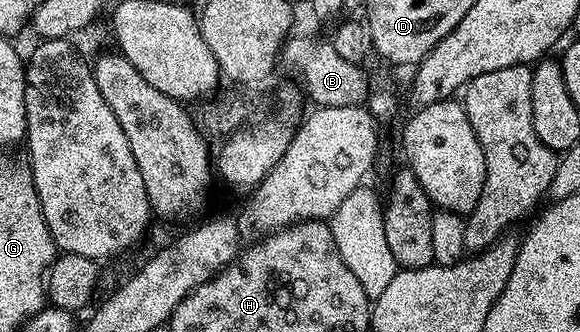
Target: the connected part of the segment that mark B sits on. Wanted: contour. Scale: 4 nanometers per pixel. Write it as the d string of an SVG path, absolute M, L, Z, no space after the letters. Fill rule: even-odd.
M296 36L288 37L284 42L281 51L282 65L287 65L287 70L292 74L292 79L297 80L298 85L302 89L302 93L312 98L315 101L316 107L321 106L362 106L366 103L368 94L372 90L373 82L367 79L367 74L363 71L362 65L354 66L349 64L349 60L337 56L337 48L333 48L330 40L323 42L319 38L295 38Z

